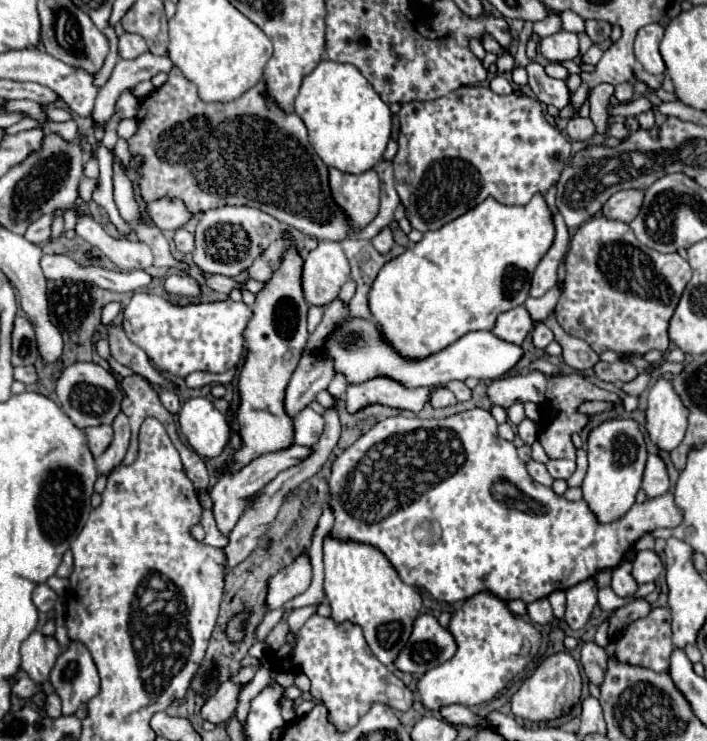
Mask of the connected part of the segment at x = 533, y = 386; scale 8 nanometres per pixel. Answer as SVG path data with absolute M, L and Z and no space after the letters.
M530 372L494 380L488 388L490 400L502 408L510 408L516 400L542 404L544 392L546 392L546 376L542 372Z

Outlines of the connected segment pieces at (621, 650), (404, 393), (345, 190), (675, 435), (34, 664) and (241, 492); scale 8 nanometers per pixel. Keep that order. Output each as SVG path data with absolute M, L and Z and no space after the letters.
M654 608L654 610L650 610L648 616L632 622L622 636L610 640L610 644L606 646L606 652L616 654L620 662L644 666L644 668L650 668L654 672L666 672L668 664L670 664L670 654L674 650L674 644L672 644L670 636L672 636L670 610L668 608Z
M374 378L358 386L348 386L346 408L350 414L368 404L384 404L390 408L420 412L430 398L432 388L404 388L390 378Z
M330 168L330 188L354 228L364 228L374 220L380 204L380 178L374 168L360 176Z
M658 378L650 388L646 420L650 440L658 448L672 452L682 442L688 426L688 408L676 396L670 380Z
M32 632L22 644L22 670L36 682L44 684L48 680L48 672L60 656L60 646L56 638L46 638L42 632Z
M290 444L284 450L276 450L276 452L268 452L268 454L258 456L256 460L248 462L244 468L236 470L236 472L226 470L222 474L222 478L216 482L216 486L210 490L210 498L214 502L214 508L212 510L214 510L214 518L216 518L216 524L218 524L220 532L222 534L228 534L234 528L234 524L238 522L238 518L242 516L242 512L246 510L246 504L252 500L252 496L256 492L260 492L272 478L276 478L276 474L280 474L282 470L286 470L290 466L296 466L308 454L310 454L310 448L300 446L300 444Z

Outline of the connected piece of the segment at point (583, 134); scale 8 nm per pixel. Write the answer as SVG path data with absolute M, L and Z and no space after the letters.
M574 116L574 118L568 120L566 134L568 134L572 140L588 140L594 132L596 132L596 128L594 128L594 124L592 124L590 118Z

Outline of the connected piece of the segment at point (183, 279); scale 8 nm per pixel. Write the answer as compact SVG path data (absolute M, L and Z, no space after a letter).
M182 272L182 274L168 276L166 282L164 282L164 290L168 294L172 294L172 296L190 296L190 298L196 298L200 294L200 284L190 274Z

